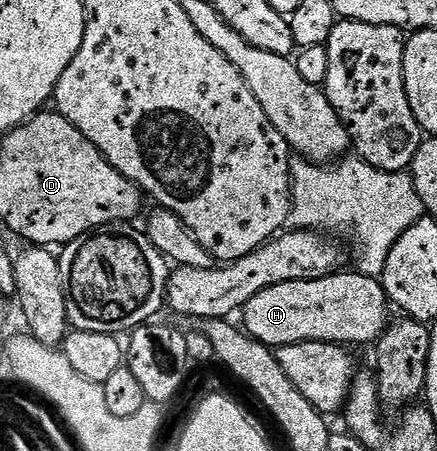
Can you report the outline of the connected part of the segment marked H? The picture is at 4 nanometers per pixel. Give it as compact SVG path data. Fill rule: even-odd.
M332 271L326 275L304 277L301 281L286 281L273 287L265 287L265 291L257 291L253 299L241 310L242 326L247 336L255 338L263 345L278 347L292 345L302 341L332 341L335 345L352 347L351 345L367 345L378 341L389 324L387 309L389 302L383 290L383 282L378 277L367 277L358 271L339 273Z

